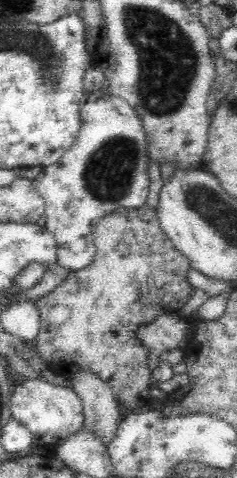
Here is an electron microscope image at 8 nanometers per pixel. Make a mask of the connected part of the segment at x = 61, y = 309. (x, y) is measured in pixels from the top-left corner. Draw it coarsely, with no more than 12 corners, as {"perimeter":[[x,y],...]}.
{"perimeter":[[148,203],[94,219],[91,263],[35,301],[55,375],[152,400],[137,329],[190,261]]}

